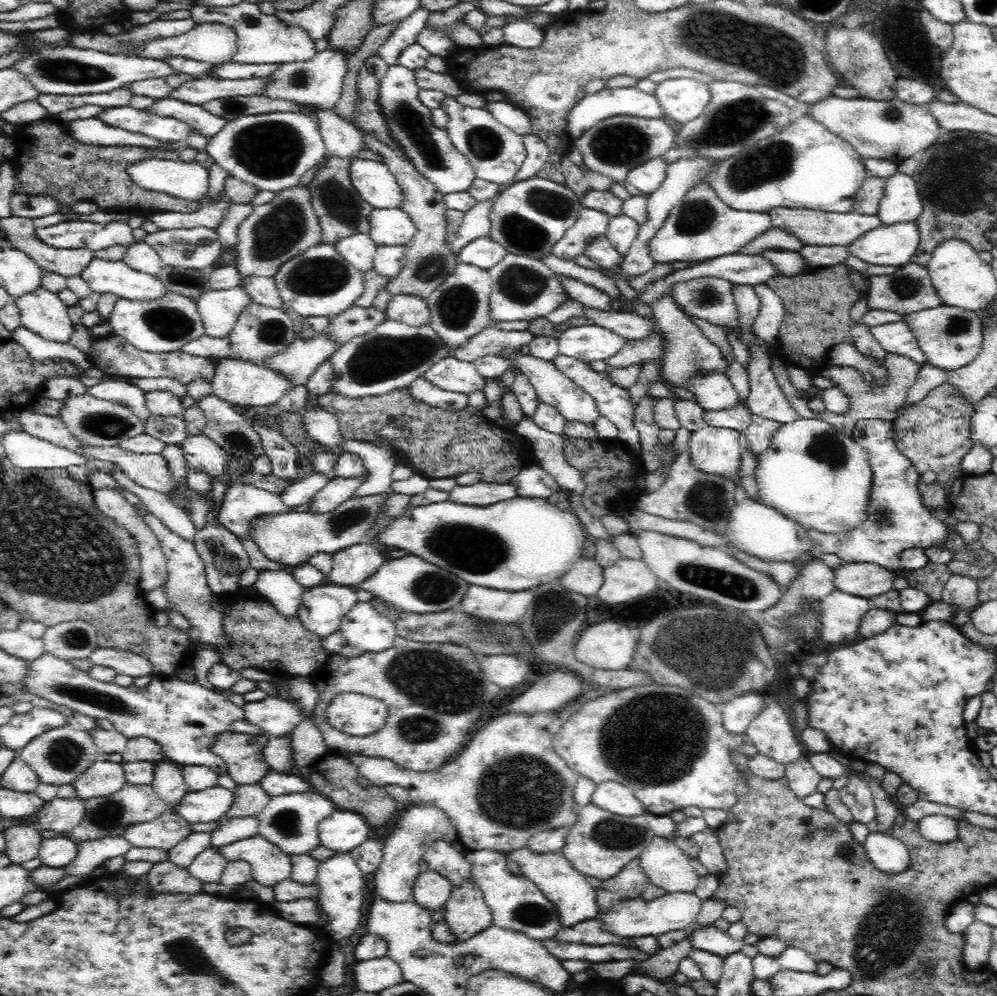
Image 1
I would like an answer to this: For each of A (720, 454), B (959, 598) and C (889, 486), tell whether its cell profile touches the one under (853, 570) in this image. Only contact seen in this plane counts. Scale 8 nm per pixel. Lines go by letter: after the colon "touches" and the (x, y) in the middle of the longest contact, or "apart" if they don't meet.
A: apart
B: apart
C: touches (873, 563)

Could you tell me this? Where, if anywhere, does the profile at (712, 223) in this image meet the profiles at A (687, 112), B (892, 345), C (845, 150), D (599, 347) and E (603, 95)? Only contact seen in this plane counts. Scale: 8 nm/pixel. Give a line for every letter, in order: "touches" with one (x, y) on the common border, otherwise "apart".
A: apart
B: apart
C: touches (727, 204)
D: apart
E: apart

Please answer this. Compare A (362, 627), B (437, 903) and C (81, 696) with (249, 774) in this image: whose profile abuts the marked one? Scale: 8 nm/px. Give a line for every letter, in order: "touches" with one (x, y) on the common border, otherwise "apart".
A: apart
B: apart
C: touches (231, 732)

